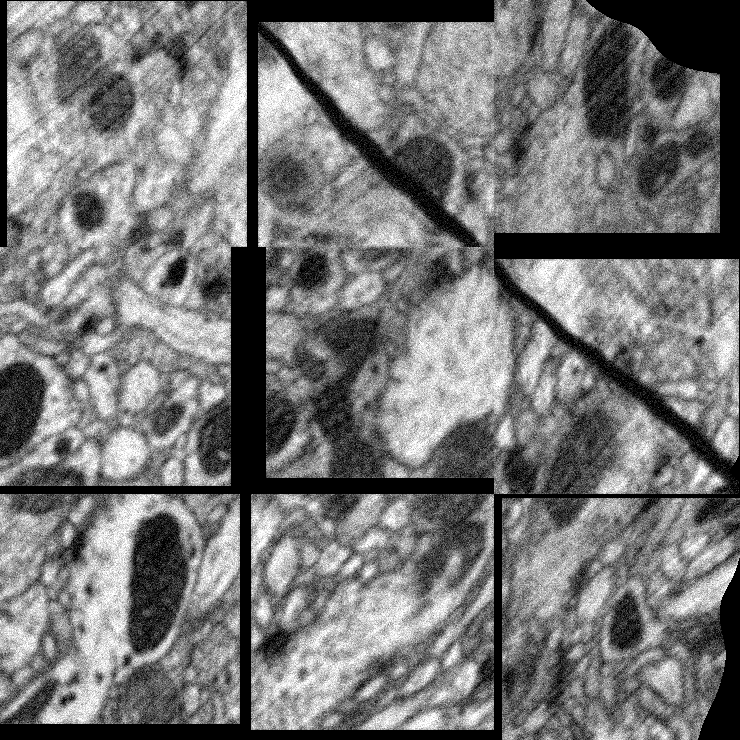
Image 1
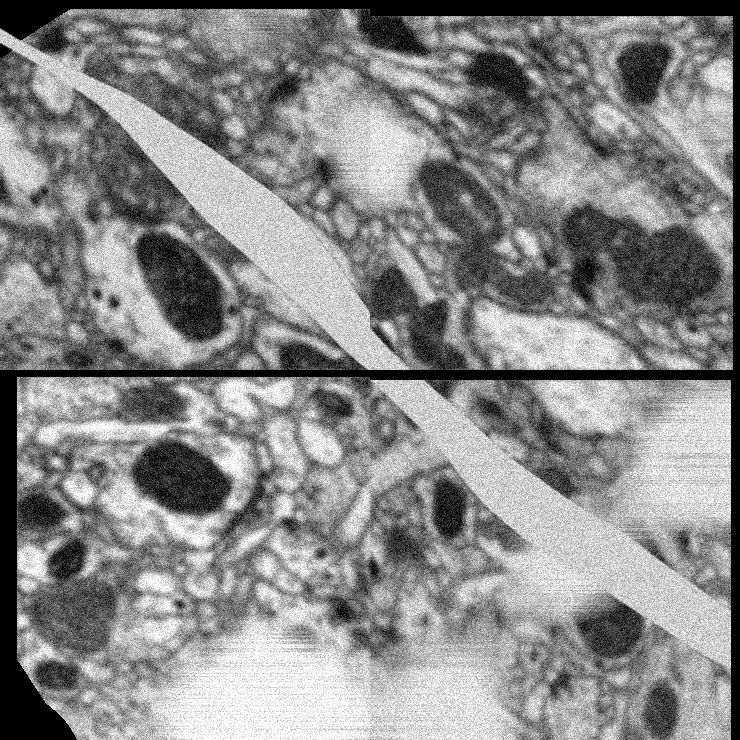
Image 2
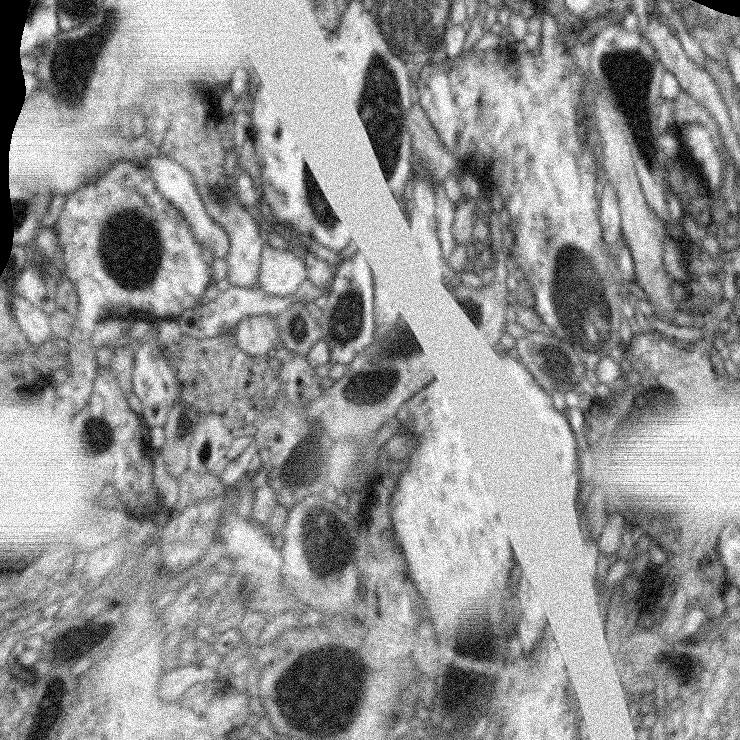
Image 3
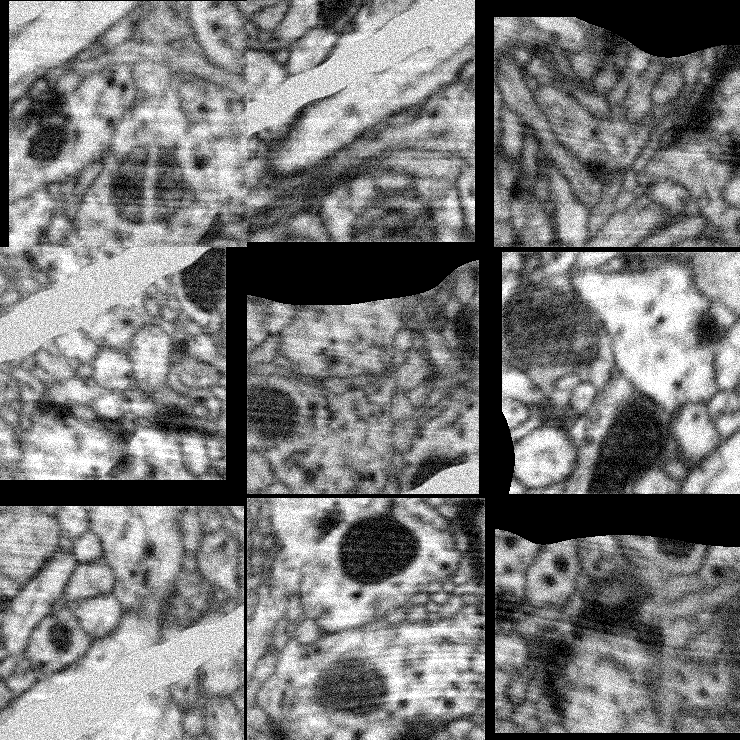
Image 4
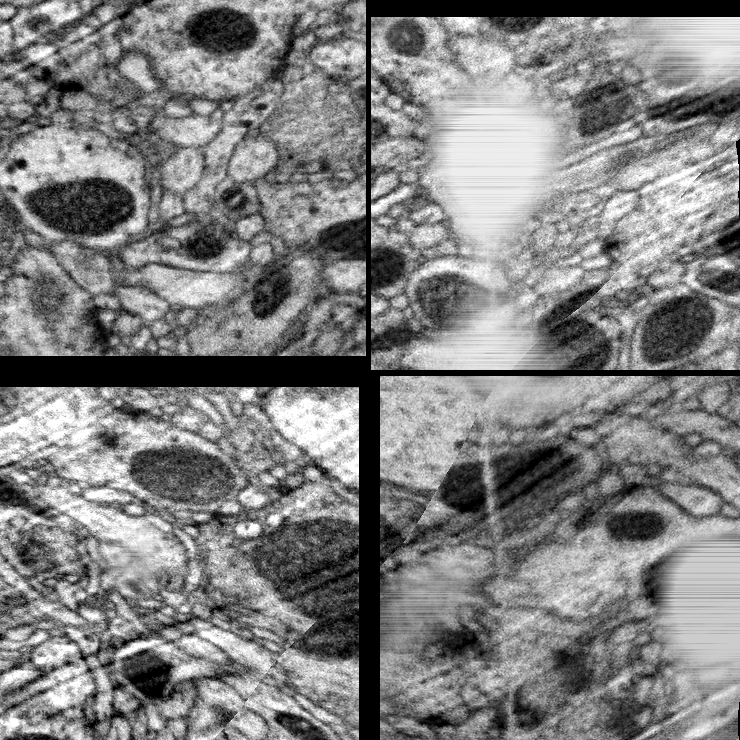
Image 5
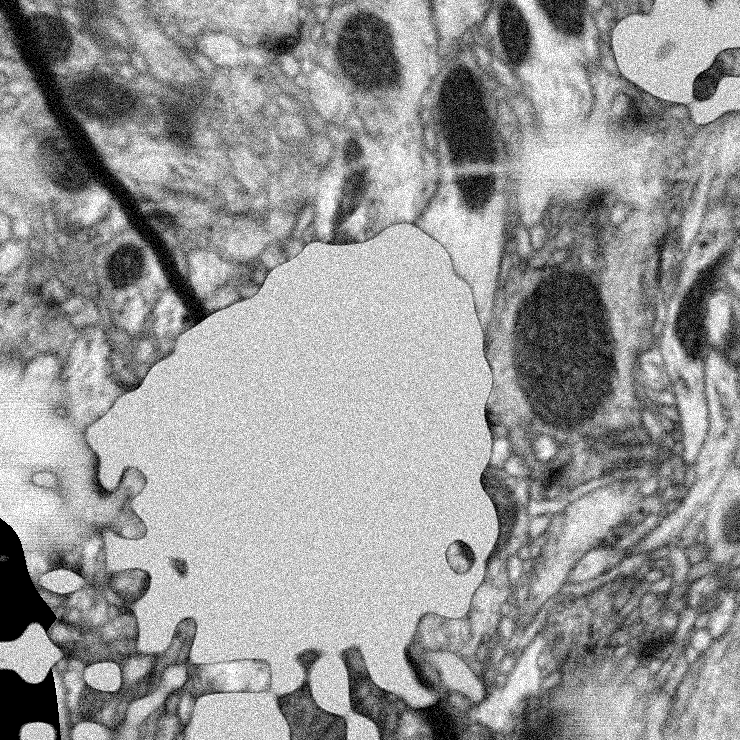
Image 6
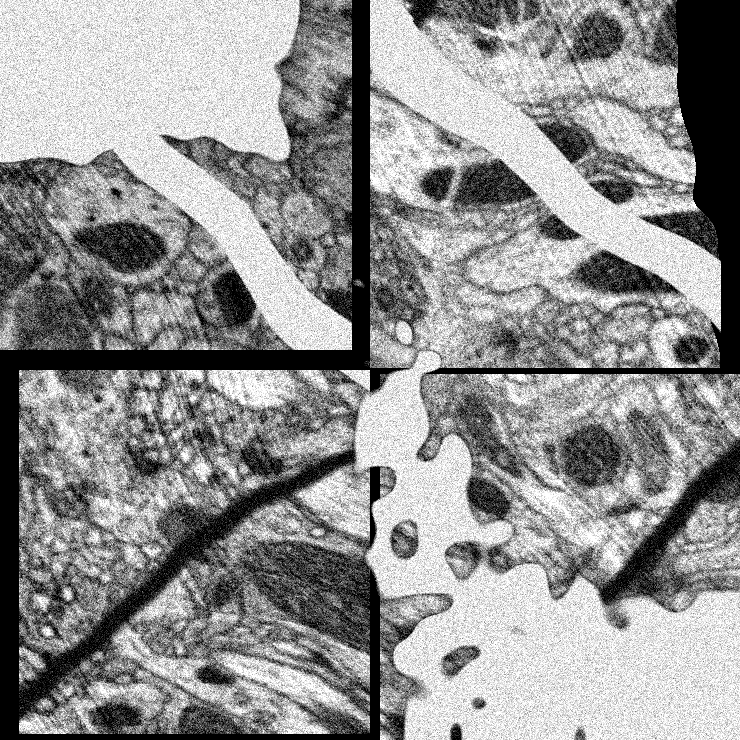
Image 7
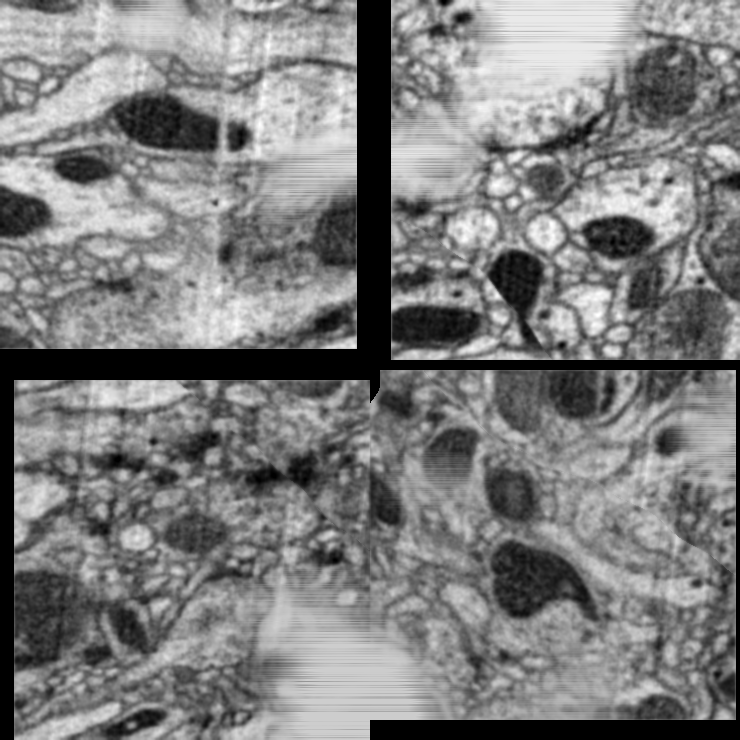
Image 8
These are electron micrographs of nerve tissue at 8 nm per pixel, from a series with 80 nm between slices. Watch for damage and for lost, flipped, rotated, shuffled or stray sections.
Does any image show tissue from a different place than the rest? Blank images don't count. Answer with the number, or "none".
4

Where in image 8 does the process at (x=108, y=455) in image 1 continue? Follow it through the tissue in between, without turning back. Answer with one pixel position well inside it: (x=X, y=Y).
(x=546, y=233)

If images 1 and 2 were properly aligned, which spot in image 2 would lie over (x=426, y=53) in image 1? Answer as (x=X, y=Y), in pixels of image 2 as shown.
(x=647, y=731)

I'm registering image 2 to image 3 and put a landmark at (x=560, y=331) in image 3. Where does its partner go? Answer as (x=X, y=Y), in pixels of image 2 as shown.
(x=463, y=245)

